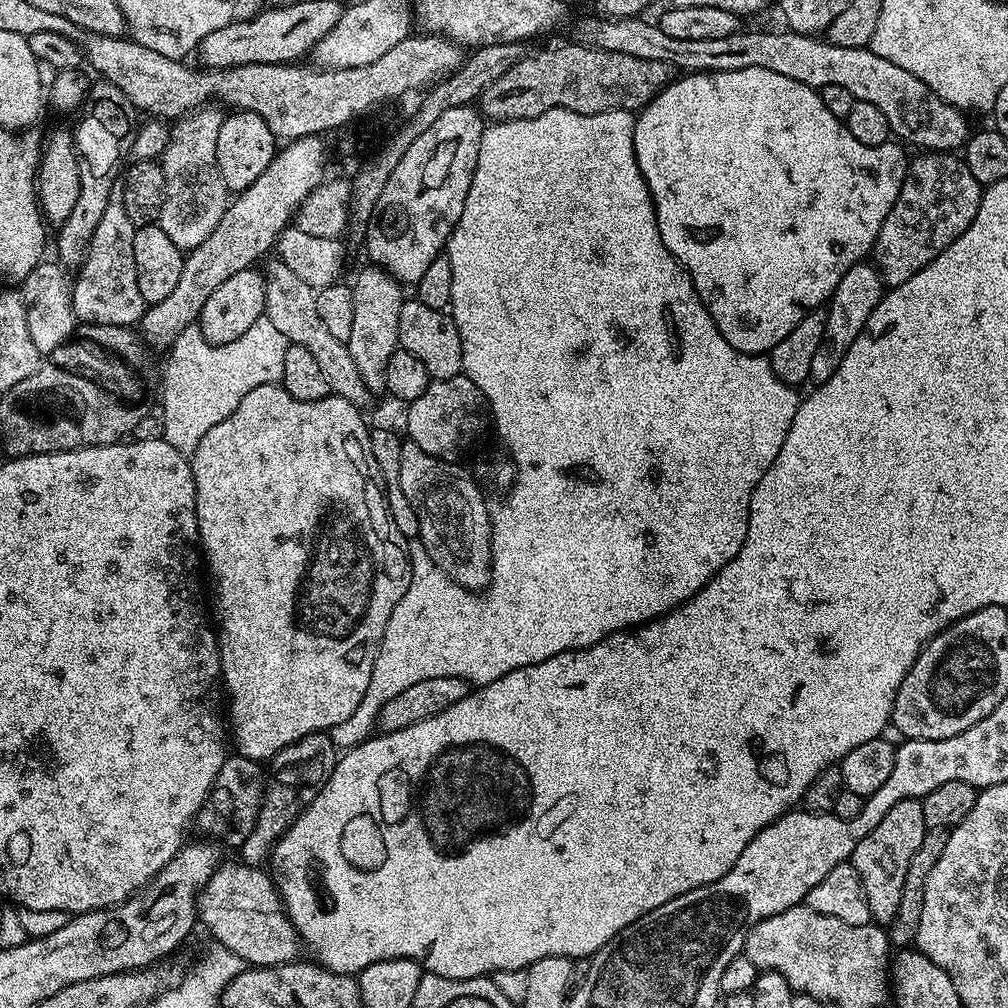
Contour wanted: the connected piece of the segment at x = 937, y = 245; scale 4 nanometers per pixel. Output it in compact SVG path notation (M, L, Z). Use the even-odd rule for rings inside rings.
M928 150L920 154L917 160L913 159L910 174L904 179L890 214L886 214L886 222L882 222L882 230L870 253L885 285L895 286L906 282L906 278L914 278L918 270L925 268L931 260L938 258L938 254L942 254L942 250L946 250L946 246L950 246L950 242L957 240L968 229L970 222L974 222L974 214L978 214L981 191L982 186L974 174L970 174L959 155Z

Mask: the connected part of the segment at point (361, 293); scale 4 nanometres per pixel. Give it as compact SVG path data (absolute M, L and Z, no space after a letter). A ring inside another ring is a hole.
M367 267L362 269L357 274L356 281L351 281L350 284L354 298L354 322L346 343L350 350L350 358L354 358L354 366L362 376L362 382L366 382L369 393L376 394L385 391L386 362L390 362L390 354L394 354L400 347L398 314L402 311L406 293L400 281L383 268Z

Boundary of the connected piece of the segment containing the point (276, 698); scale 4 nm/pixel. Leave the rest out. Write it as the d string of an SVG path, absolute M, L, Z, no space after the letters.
M279 383L263 384L254 390L250 390L250 394L246 394L246 398L242 398L242 402L238 402L238 410L234 410L234 414L230 414L230 418L222 418L222 422L218 422L218 426L210 426L210 430L206 430L206 434L202 434L198 446L190 457L192 473L194 474L194 486L196 487L198 544L202 549L202 560L206 565L207 579L208 576L212 579L212 596L210 592L210 600L211 603L212 600L216 603L216 612L214 608L214 624L218 629L218 639L220 641L222 688L226 693L226 708L228 704L228 712L232 715L232 724L230 720L230 736L231 739L232 736L236 739L235 751L239 755L257 762L271 761L278 754L278 750L282 750L286 746L298 742L303 736L309 736L312 732L328 732L334 726L346 722L346 718L350 718L354 714L354 710L358 710L358 706L366 694L366 686L370 686L370 674L374 670L376 652L379 650L380 643L384 637L386 622L390 622L390 614L394 614L394 606L398 606L402 602L402 594L408 593L408 587L412 581L412 570L408 563L408 553L401 545L399 548L392 541L394 529L388 518L388 501L384 499L384 489L378 479L374 454L368 452L368 447L370 446L370 438L368 437L370 428L369 425L364 425L364 420L360 416L363 416L361 409L355 408L353 404L346 402L346 398L342 398L341 396L333 396L330 394L321 400L302 402L298 398L291 396Z

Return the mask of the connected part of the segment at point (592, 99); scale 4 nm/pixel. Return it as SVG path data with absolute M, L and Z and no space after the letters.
M567 42L561 48L548 48L545 52L525 54L520 61L498 82L486 86L484 93L478 101L478 111L481 116L492 122L501 120L525 120L534 118L551 108L565 108L578 114L598 114L610 108L623 108L625 110L639 110L645 108L661 90L670 83L669 65L654 62L646 58L630 58L630 54L621 52L607 52L601 48L589 48L587 44Z

